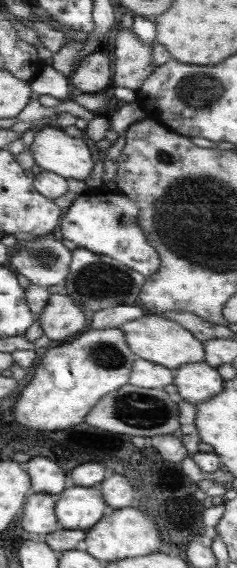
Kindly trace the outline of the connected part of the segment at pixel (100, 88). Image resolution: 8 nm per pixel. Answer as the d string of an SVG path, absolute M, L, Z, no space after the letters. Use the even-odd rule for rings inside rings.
M95 50L85 56L73 69L70 75L72 86L81 90L82 93L95 95L111 89L111 60L100 50Z

